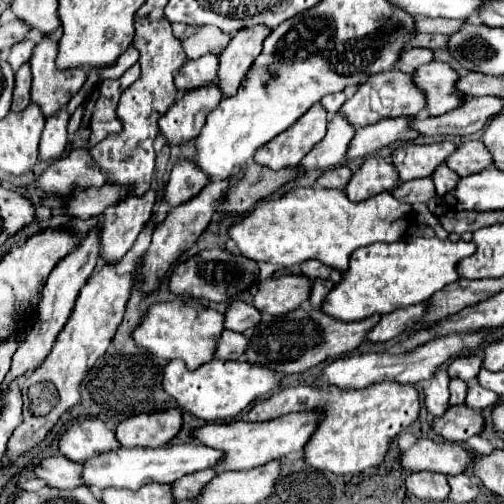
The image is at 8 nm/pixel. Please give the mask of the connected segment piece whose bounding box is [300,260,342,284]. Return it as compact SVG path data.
M316 260L302 262L302 264L300 264L300 270L302 270L302 274L304 274L304 276L308 276L310 280L324 278L324 280L332 280L334 284L342 280L342 274L340 274L340 272L336 272L336 270L334 270L334 268L330 268L330 266L324 266L324 264L316 262Z

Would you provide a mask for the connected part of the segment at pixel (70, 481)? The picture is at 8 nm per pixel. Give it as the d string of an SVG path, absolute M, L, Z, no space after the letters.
M52 456L52 458L46 458L36 468L36 476L42 478L52 488L76 488L76 486L84 484L84 482L80 482L82 468L84 466L78 462L72 462L62 456Z

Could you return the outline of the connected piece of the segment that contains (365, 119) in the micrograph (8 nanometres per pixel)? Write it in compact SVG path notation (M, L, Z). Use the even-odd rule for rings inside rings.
M390 70L388 74L374 74L372 78L366 78L358 92L344 102L344 106L338 110L348 118L348 122L356 126L368 126L384 118L398 118L398 116L416 116L426 106L424 94L414 86L412 76L404 74L400 70Z

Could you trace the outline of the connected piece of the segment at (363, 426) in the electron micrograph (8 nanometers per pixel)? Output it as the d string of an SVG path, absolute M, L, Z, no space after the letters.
M380 382L364 390L332 388L330 392L318 392L314 386L296 386L284 388L270 398L256 402L248 412L248 420L272 420L288 412L302 412L314 408L324 408L324 420L306 444L304 458L312 468L346 476L374 470L384 462L392 438L418 420L420 394L414 384L400 382Z

